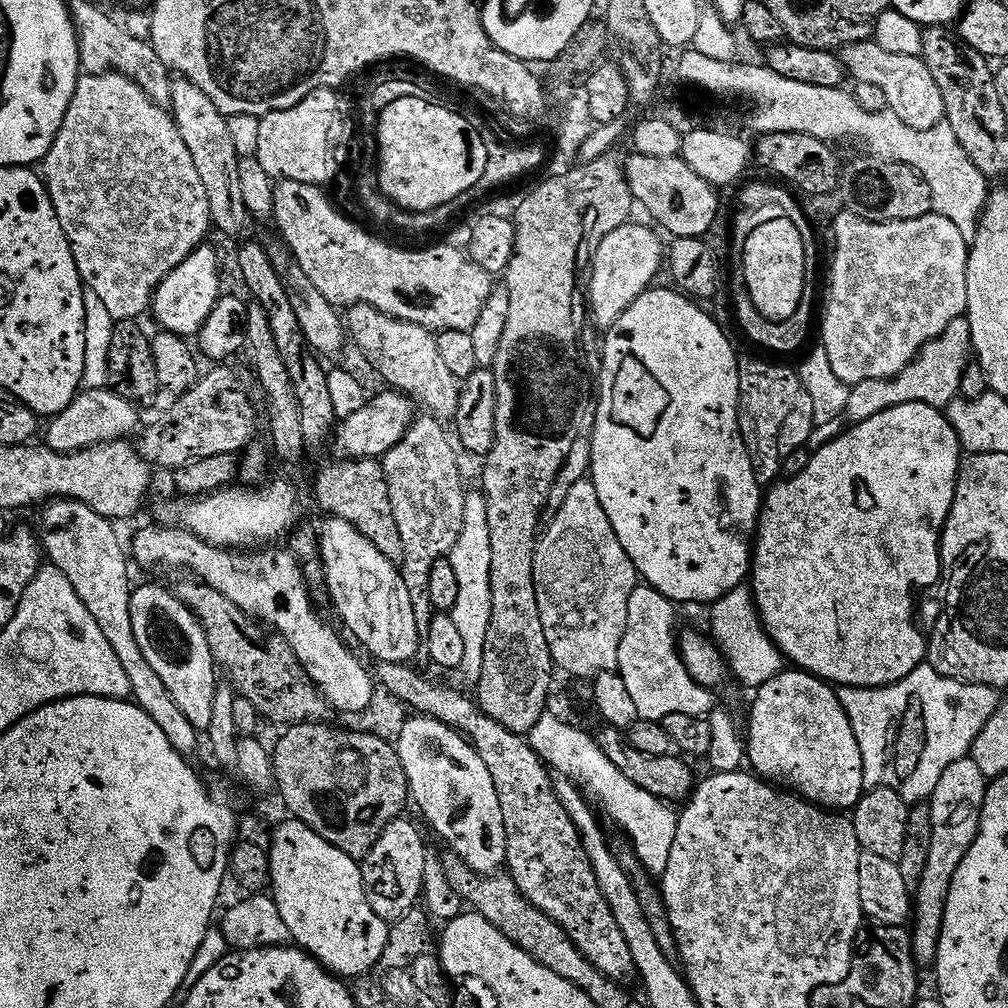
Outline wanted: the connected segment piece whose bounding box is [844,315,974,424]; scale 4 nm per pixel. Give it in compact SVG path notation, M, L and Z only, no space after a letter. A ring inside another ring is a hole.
M967 315L954 318L954 322L950 322L950 326L942 330L939 338L921 348L920 353L906 366L906 370L902 370L891 380L871 380L851 385L850 402L846 402L844 416L852 424L861 424L866 422L866 418L874 418L874 414L882 414L882 410L907 409L908 404L925 404L928 408L947 409L960 396L962 378L973 356Z

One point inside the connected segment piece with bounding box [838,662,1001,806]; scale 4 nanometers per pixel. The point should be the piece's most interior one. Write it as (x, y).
(910, 732)

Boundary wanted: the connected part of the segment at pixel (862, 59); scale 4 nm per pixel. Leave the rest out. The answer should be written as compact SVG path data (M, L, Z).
M864 40L860 44L851 44L839 53L844 64L845 73L853 76L856 84L873 84L886 94L887 111L898 114L906 126L914 130L934 130L934 126L945 123L942 90L938 90L938 82L934 82L934 74L925 66L923 59L906 54L890 54L890 50L882 50L872 40Z

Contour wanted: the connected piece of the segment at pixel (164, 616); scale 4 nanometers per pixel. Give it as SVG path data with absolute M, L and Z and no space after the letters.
M144 584L132 594L132 621L134 638L138 638L138 646L142 646L146 662L150 662L150 667L158 673L158 678L162 678L166 690L170 690L170 698L174 698L182 714L190 718L190 726L206 730L214 715L218 665L198 618L176 597L171 587Z

